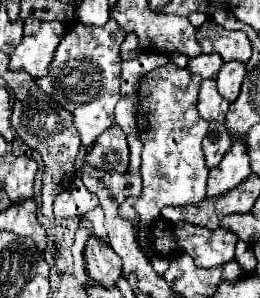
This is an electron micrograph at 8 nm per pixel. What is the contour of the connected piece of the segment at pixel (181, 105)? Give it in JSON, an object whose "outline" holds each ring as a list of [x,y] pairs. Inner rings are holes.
{"outline":[[[171,61],[159,69],[153,69],[143,77],[139,83],[139,109],[137,109],[137,133],[143,141],[143,153],[141,153],[141,177],[143,177],[143,191],[139,201],[133,203],[139,219],[141,230],[138,241],[142,248],[150,247],[149,227],[157,221],[159,211],[163,207],[183,207],[191,203],[199,203],[205,199],[205,185],[209,177],[209,169],[205,165],[205,157],[201,153],[201,141],[207,135],[209,123],[197,113],[197,93],[199,93],[201,77],[195,77],[187,69],[181,69],[173,65]]]}

